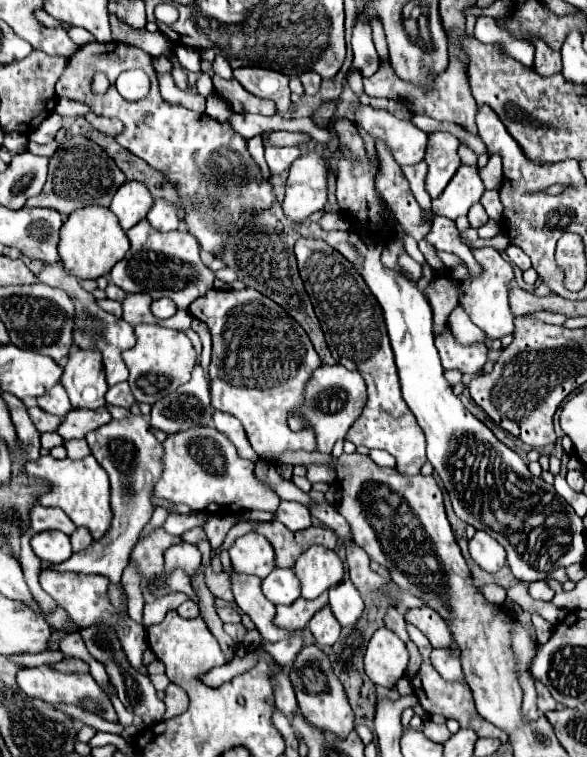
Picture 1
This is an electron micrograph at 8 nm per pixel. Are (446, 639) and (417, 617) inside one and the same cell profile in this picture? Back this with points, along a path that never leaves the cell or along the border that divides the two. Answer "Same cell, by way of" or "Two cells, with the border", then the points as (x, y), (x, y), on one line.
Same cell, by way of (432, 625)

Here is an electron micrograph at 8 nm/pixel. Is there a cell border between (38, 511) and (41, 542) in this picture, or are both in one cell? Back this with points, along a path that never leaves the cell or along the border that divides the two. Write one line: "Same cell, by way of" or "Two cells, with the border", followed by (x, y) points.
Two cells, with the border (35, 532), (41, 533), (42, 531), (58, 530), (70, 536)

